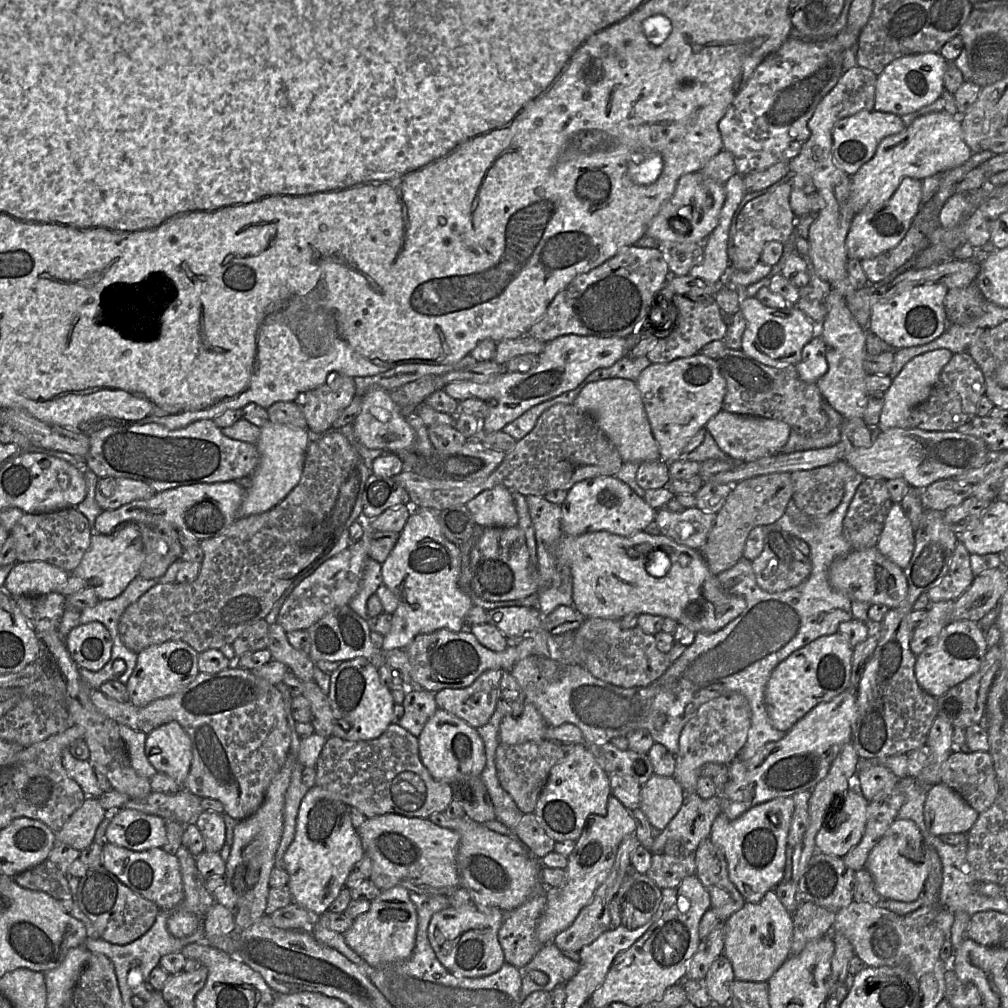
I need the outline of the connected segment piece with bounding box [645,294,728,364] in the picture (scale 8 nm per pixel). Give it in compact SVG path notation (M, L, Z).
M675 294L672 298L675 307L675 324L672 332L659 341L647 352L647 359L652 364L669 363L678 358L690 357L697 354L706 344L723 340L728 329L723 312L714 296L709 294Z

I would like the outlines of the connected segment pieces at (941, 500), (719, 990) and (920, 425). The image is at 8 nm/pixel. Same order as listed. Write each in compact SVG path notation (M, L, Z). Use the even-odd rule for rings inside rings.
M955 479L938 480L921 490L920 500L925 509L944 512L970 497L973 485Z
M723 954L712 963L704 980L712 1003L728 1006L735 975L730 961Z
M967 352L953 354L943 367L929 397L911 411L908 426L926 431L957 431L977 415L977 404L985 389L983 373L974 359Z

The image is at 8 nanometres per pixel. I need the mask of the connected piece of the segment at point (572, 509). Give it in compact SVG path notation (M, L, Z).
M599 476L575 483L567 491L561 509L562 532L572 536L596 531L631 536L644 531L645 527L654 521L656 515L656 509L615 476Z

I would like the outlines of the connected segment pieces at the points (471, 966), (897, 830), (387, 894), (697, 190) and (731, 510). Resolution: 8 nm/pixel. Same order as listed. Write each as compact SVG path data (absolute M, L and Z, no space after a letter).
M475 904L443 909L435 913L428 925L428 940L441 964L454 976L478 978L497 972L505 963L498 932L504 912L496 907Z
M895 819L868 855L865 868L871 874L875 890L884 899L911 902L919 898L930 871L927 843L918 826L908 819Z
M393 887L382 891L371 901L368 911L359 915L344 933L347 945L369 965L384 968L408 959L414 950L417 932L417 911L409 897L409 890Z
M700 171L687 173L679 179L673 195L652 219L646 234L656 239L660 243L657 248L664 251L674 244L703 244L716 228L725 200L725 185L703 175Z
M790 472L751 477L731 487L722 508L716 513L716 519L707 541L700 549L713 575L718 575L737 564L742 558L748 534L754 527L772 525L785 514L792 498L792 492Z

